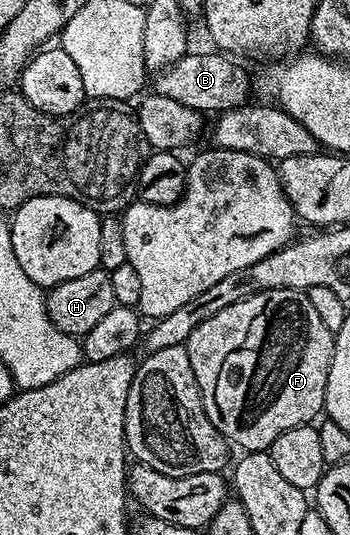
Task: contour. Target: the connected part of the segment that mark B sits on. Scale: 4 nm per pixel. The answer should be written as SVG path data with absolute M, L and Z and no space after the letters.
M188 51L186 56L173 62L173 66L164 68L154 77L154 91L165 98L173 98L173 102L181 102L204 114L218 114L243 107L248 103L250 96L247 95L251 92L251 80L247 77L246 70L241 65L234 64L230 55L210 51Z

